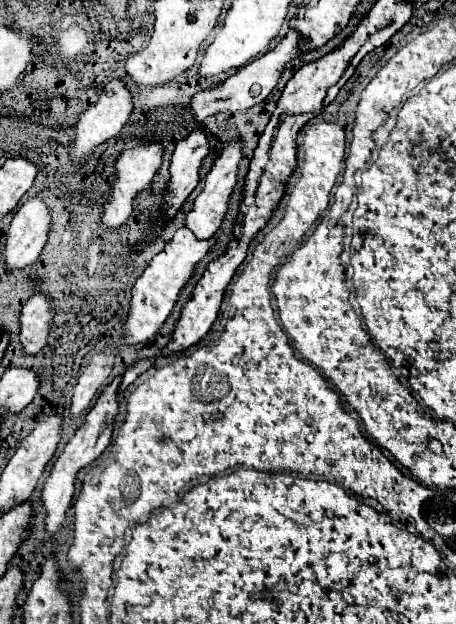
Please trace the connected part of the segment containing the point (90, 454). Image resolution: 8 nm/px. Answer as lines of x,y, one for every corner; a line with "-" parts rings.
116,376
108,386
106,390
100,394
100,398
96,400
94,408
86,414
86,420
84,424
76,430
76,434
72,436
72,440
64,446
64,452
58,456
54,468
52,468
52,474
48,476
46,484
44,484
44,490
42,490
42,502
44,502
44,508
48,512
46,516
46,532
48,534
54,534
60,530
60,524
66,516
66,510
72,502
72,496
74,496
74,482
76,482
76,474
78,470
82,470
84,466
92,464
94,460
100,458
100,454
106,450
106,446
110,444
110,438
112,438
112,424
118,416
118,386
122,382
122,376

